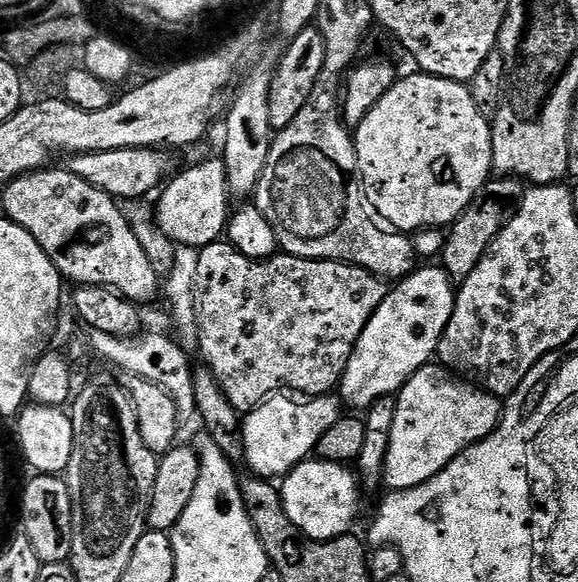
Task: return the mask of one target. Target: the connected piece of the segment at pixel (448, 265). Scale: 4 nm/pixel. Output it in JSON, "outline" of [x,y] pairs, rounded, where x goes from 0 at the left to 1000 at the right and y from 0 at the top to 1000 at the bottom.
{"outline":[[[848,308],[832,323],[824,342],[804,357],[804,364],[784,381],[775,395],[760,448],[785,485],[804,483],[808,473],[815,473],[815,466],[829,459],[836,438],[843,438],[853,412],[867,400],[867,392],[898,363],[910,330],[910,320],[900,309]]]}

